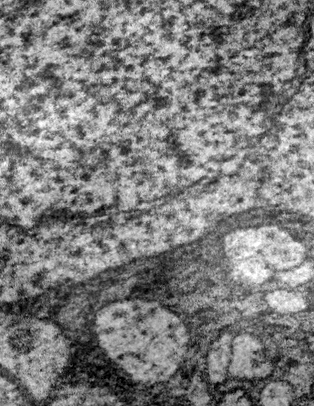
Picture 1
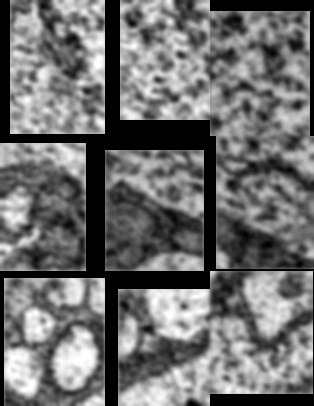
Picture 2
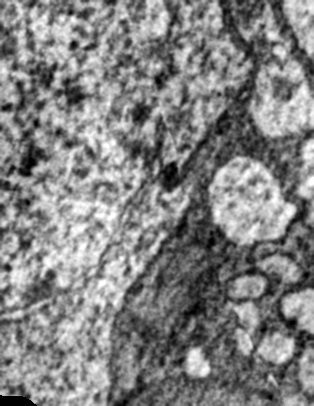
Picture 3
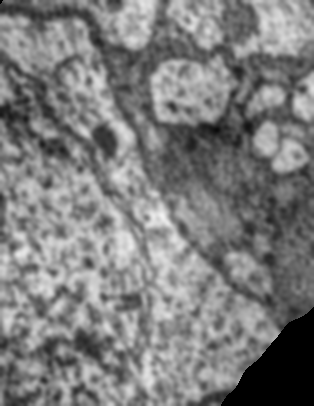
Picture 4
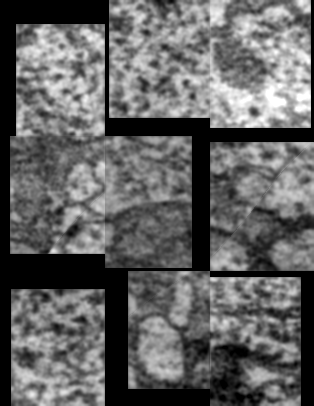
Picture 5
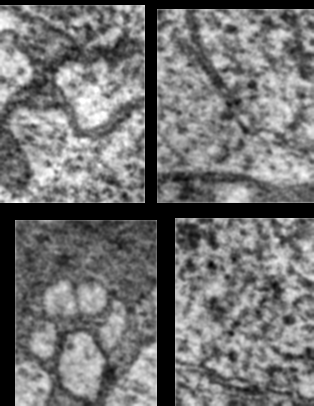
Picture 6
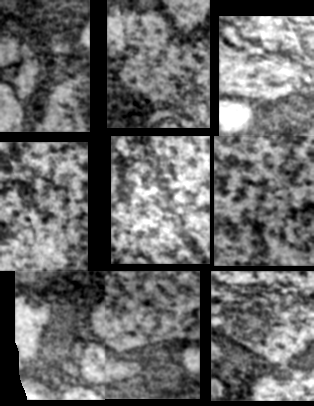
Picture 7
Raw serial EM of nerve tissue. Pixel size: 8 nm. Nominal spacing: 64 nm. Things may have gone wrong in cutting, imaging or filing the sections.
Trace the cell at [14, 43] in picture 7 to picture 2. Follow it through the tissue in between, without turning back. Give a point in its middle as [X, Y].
[100, 296]

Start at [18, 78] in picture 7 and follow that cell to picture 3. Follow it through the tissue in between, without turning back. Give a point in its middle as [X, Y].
[281, 267]

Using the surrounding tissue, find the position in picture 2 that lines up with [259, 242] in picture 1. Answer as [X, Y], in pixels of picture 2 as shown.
[32, 203]

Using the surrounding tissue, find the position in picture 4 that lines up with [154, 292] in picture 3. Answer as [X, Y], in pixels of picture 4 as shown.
[194, 209]

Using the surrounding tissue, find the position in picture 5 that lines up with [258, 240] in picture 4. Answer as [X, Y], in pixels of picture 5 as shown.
[112, 262]

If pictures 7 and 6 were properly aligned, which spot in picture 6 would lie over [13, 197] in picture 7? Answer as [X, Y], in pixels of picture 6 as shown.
[273, 21]

